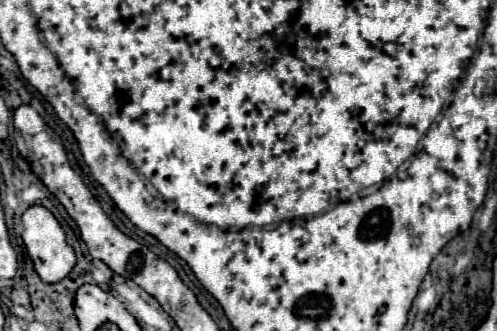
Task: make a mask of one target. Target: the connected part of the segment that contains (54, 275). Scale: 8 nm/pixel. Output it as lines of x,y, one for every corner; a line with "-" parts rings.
30,206
24,214
22,214
22,224
24,224
24,232
22,232
22,240
26,244
26,252
34,264
34,270
38,272
40,280
46,284
56,284
60,280
64,280
70,270
76,264
76,256
72,246
66,244
66,234
60,228
58,220
52,216
52,212
48,212
44,206

